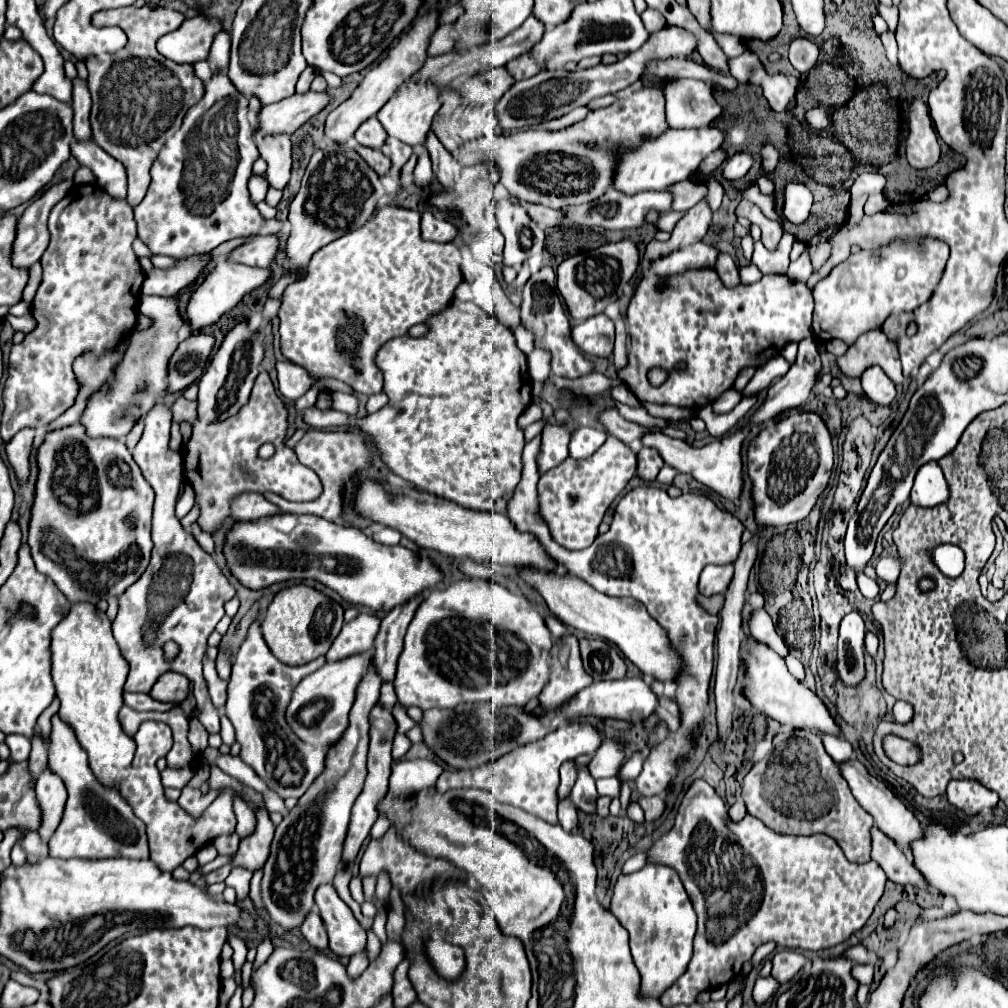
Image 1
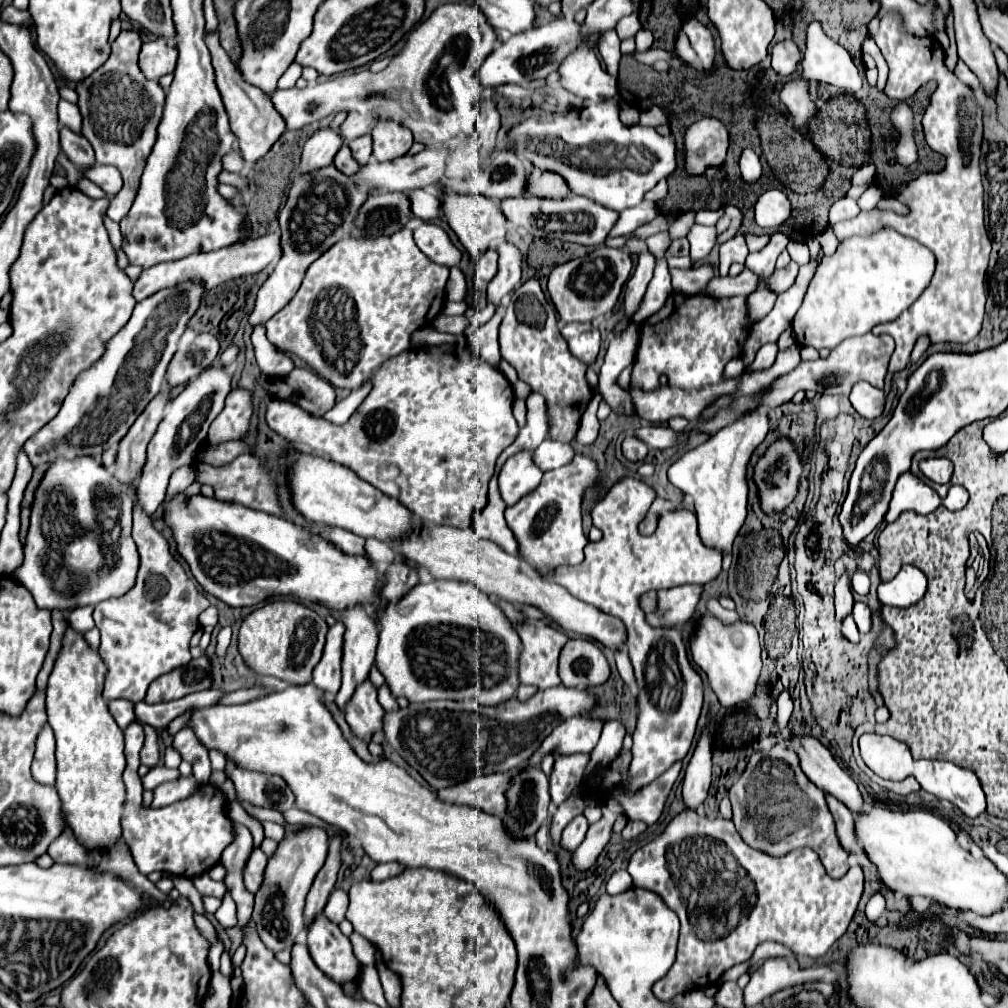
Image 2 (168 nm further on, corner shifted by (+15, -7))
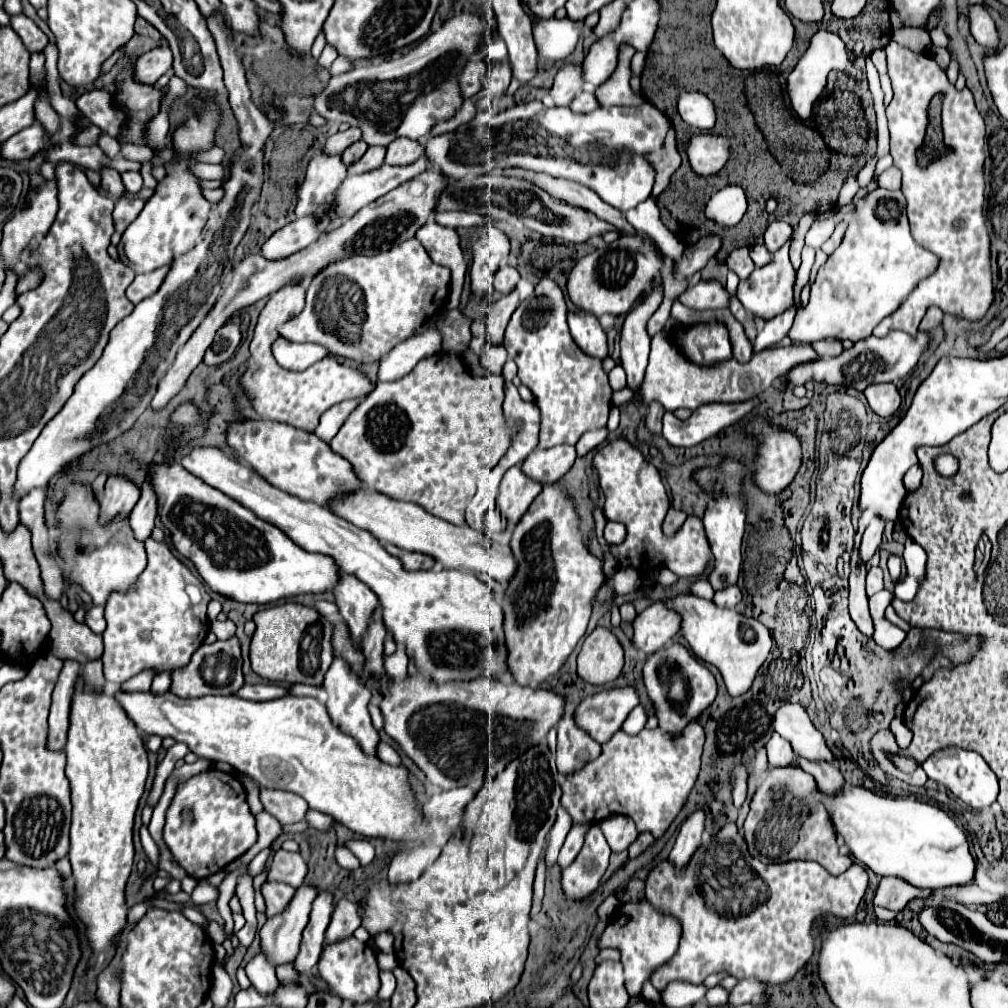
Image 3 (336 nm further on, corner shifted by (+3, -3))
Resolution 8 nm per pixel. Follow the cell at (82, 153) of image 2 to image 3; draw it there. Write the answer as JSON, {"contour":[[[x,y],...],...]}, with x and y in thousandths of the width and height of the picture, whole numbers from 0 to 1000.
{"contour":[[[102,168],[100,170],[100,186],[116,199],[120,197],[120,193],[124,191],[124,186],[122,186],[122,180],[120,180],[120,174],[114,170],[114,168]]]}

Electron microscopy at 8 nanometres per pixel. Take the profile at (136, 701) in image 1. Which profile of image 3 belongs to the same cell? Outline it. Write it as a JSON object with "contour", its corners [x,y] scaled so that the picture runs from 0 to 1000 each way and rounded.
{"contour":[[[241,680],[235,689],[249,695],[269,695],[287,689],[287,680]]]}

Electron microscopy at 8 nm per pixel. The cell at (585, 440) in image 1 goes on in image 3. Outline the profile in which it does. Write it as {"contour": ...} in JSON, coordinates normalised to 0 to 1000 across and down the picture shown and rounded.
{"contour":[[[553,441],[547,445],[531,445],[519,457],[517,467],[525,475],[529,475],[537,481],[543,481],[543,479],[549,479],[555,473],[559,473],[568,463],[570,453],[572,453],[570,443],[566,443],[566,441]]]}

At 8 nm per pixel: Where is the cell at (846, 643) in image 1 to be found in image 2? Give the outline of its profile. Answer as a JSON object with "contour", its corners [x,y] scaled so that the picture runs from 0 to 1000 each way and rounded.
{"contour":[[[836,570],[828,578],[828,612],[830,612],[830,618],[836,618],[836,614],[840,610],[844,610],[844,606],[846,606],[846,592],[842,586],[842,572]]]}

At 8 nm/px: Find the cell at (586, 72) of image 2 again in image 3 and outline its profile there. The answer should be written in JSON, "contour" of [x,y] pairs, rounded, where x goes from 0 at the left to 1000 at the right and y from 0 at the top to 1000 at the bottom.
{"contour":[[[561,63],[559,68],[553,72],[551,82],[545,90],[549,102],[555,106],[563,106],[572,92],[576,92],[578,78],[576,78],[576,63]]]}

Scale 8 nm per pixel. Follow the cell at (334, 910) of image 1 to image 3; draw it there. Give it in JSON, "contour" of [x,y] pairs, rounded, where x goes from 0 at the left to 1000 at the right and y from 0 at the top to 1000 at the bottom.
{"contour":[[[346,930],[338,936],[322,938],[314,959],[316,959],[316,967],[326,977],[328,985],[334,985],[338,991],[344,991],[348,995],[364,995],[370,989],[374,989],[376,983],[374,953],[362,951],[362,936],[356,936],[352,930]]]}

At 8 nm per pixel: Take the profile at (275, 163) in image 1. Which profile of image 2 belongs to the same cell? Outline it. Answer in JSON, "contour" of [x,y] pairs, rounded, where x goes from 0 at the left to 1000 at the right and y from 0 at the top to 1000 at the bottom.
{"contour":[[[215,33],[205,35],[203,41],[205,41],[205,47],[207,47],[209,57],[211,57],[215,86],[217,86],[217,90],[219,90],[223,108],[225,108],[225,112],[227,112],[229,128],[231,128],[231,132],[233,132],[235,138],[237,138],[237,146],[239,146],[241,158],[243,158],[247,164],[253,164],[255,160],[259,160],[259,158],[269,150],[269,146],[273,144],[273,140],[281,134],[281,130],[283,130],[283,120],[281,120],[281,116],[273,110],[269,98],[267,98],[261,90],[257,90],[255,86],[251,86],[251,84],[247,84],[247,82],[241,80],[241,76],[239,76],[239,72],[235,70],[233,63],[227,59],[227,55],[225,55],[225,53],[221,51],[221,47],[217,45],[217,35],[215,35]]]}

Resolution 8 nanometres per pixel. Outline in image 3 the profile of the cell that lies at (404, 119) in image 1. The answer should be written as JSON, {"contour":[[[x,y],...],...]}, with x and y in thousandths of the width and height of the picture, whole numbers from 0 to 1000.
{"contour":[[[392,138],[386,146],[384,146],[384,156],[382,162],[388,164],[404,164],[414,160],[420,154],[420,144],[416,140],[408,140],[408,138]]]}

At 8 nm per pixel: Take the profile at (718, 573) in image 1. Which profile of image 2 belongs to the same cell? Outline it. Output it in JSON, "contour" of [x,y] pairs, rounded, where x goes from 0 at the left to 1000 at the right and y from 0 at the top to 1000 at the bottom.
{"contour":[[[674,580],[668,584],[654,586],[654,606],[644,608],[642,616],[650,622],[672,622],[686,614],[695,594],[697,580]]]}

